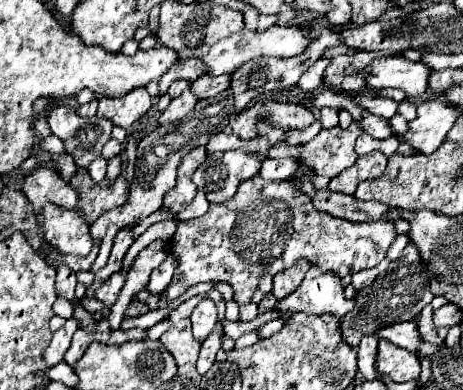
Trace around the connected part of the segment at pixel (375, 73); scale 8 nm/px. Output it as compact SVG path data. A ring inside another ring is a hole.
M403 55L375 59L363 73L367 73L369 89L397 87L411 99L425 99L429 91L429 69L423 63L413 63Z

